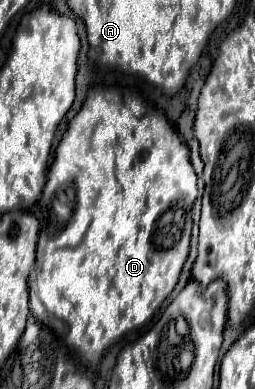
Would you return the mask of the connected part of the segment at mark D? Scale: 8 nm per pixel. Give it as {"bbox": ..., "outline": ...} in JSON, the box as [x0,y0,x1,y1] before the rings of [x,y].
{"bbox":[30,86,196,370],"outline":[[[92,86],[86,94],[86,100],[80,108],[80,112],[74,116],[74,120],[68,124],[58,148],[54,162],[48,172],[48,182],[44,186],[40,208],[42,208],[42,230],[36,250],[36,266],[30,274],[30,310],[32,314],[46,326],[58,332],[60,324],[66,324],[69,330],[66,343],[69,349],[78,351],[80,363],[85,370],[85,359],[90,368],[96,368],[107,349],[116,343],[120,337],[150,322],[154,312],[160,308],[160,304],[168,298],[168,294],[174,290],[180,270],[188,258],[188,246],[190,246],[190,232],[192,232],[192,204],[196,200],[196,174],[190,164],[190,152],[188,144],[174,132],[164,112],[148,106],[140,98],[124,98],[118,90],[106,90],[100,86]]]}

